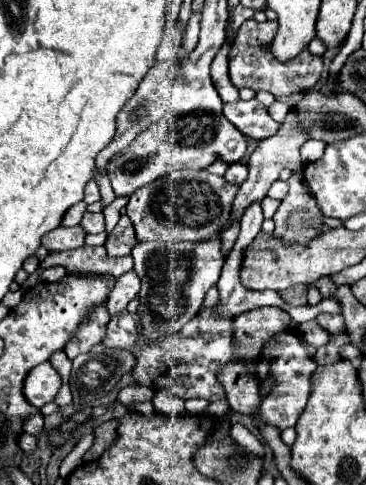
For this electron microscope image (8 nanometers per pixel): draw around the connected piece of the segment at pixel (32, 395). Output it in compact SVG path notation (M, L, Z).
M50 362L38 364L32 368L32 372L24 380L24 396L30 406L42 408L44 404L52 402L54 396L58 394L62 382L58 372L52 368Z

